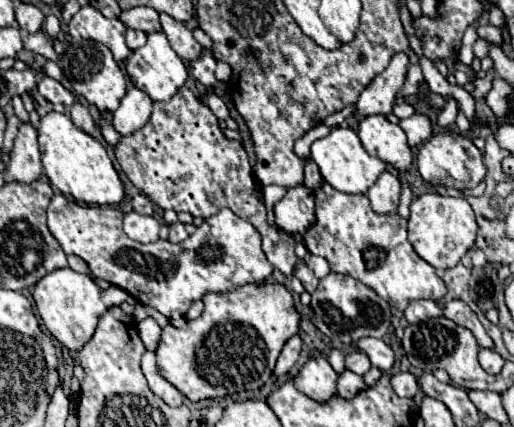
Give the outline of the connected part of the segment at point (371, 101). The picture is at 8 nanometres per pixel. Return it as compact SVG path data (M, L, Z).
M399 52L391 58L391 64L385 72L381 72L377 78L371 80L371 84L361 92L357 100L357 116L369 116L369 114L389 114L397 92L405 84L405 76L409 72L411 60L407 52Z

